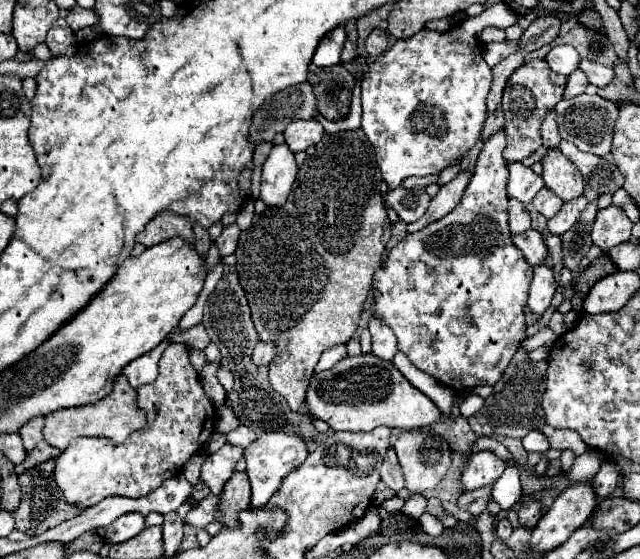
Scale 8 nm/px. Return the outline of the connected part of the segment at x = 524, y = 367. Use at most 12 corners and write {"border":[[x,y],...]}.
{"border":[[521,346],[481,410],[479,436],[523,438],[545,424],[547,364]]}

